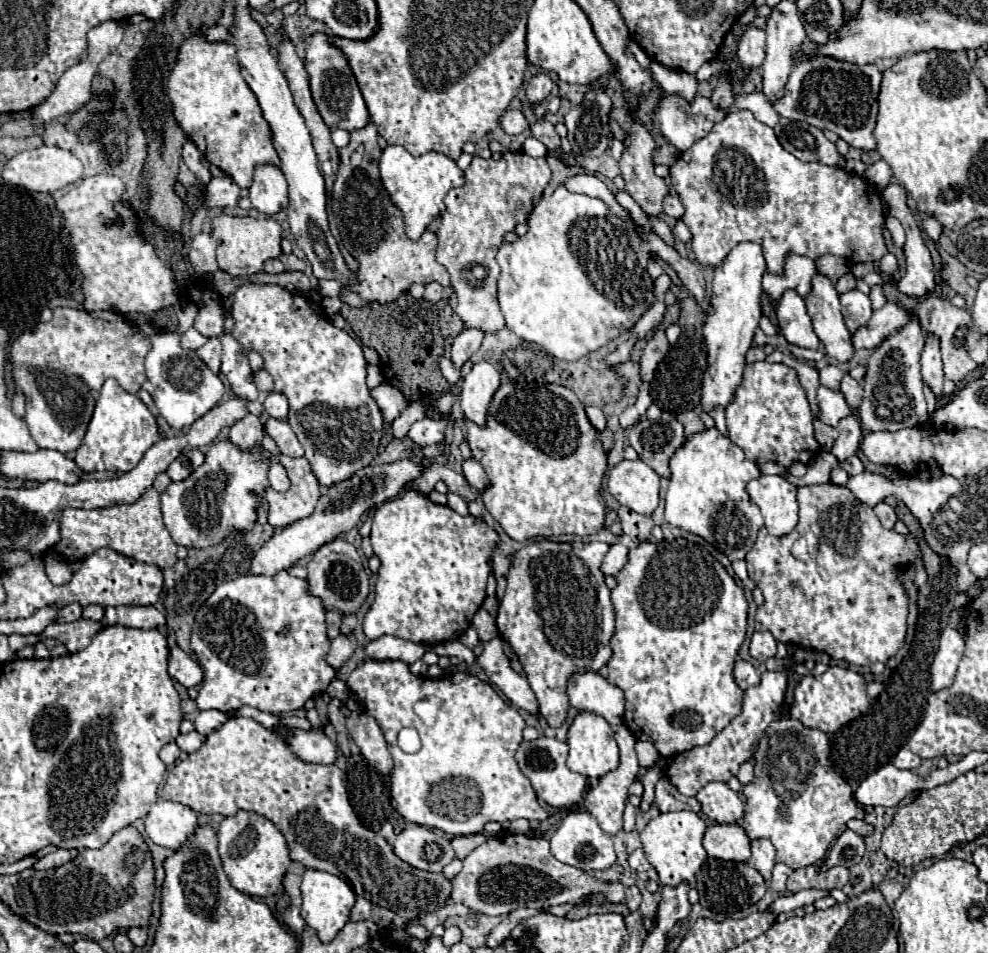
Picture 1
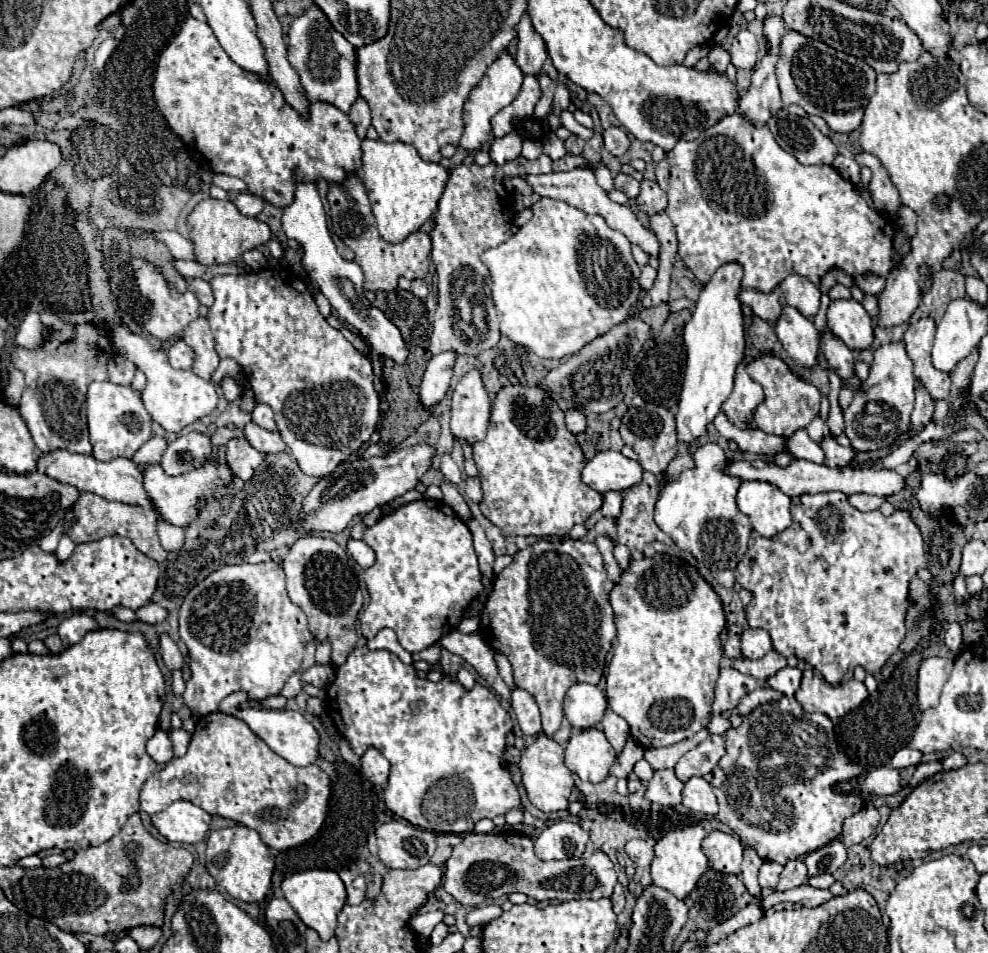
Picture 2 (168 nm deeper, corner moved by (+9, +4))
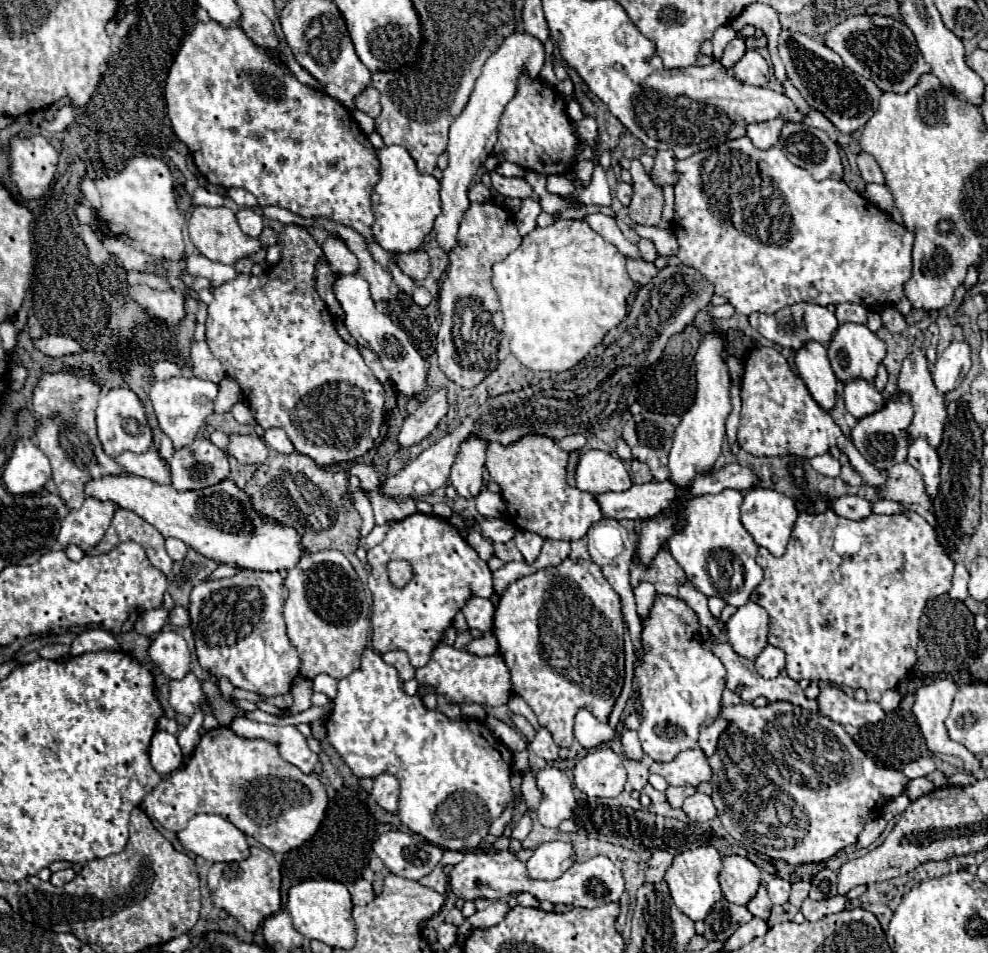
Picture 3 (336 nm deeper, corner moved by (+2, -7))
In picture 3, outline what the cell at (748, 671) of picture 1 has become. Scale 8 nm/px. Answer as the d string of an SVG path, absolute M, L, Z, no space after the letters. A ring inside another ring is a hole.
M719 717L713 725L709 725L707 729L703 729L703 731L701 731L701 735L699 735L699 749L701 749L707 757L711 757L711 755L715 753L717 739L719 739L719 735L723 733L723 729L725 729L727 725L729 725L729 723L727 723L727 721L723 721L723 719Z

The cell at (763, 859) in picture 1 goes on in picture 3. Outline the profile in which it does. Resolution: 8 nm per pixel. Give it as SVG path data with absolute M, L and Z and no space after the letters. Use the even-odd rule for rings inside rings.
M761 885L759 891L757 891L757 895L749 901L747 909L753 913L753 917L759 917L759 919L767 921L769 919L769 913L771 913L771 907L773 907L773 903L769 901L767 889L765 889L765 885Z

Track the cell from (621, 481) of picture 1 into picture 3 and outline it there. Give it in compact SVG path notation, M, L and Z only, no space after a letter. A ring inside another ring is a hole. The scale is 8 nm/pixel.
M583 451L575 467L575 487L591 495L607 491L627 491L631 487L631 477L621 459L605 451Z

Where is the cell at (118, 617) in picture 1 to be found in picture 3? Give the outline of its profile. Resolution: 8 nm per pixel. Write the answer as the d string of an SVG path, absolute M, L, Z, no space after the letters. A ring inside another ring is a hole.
M173 607L173 609L171 609L169 623L177 625L177 627L189 627L189 623L191 623L191 619L189 619L189 611L187 611L185 607Z

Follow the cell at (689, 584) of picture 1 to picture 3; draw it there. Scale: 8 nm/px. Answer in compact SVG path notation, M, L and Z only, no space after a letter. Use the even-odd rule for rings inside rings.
M659 595L647 621L643 621L643 647L645 659L635 667L635 677L639 683L641 705L643 705L643 723L639 727L639 739L643 743L643 751L655 761L671 761L677 753L687 749L697 749L697 739L703 727L711 725L721 711L721 693L725 689L725 667L723 663L709 651L707 643L697 639L709 637L709 629L697 623L697 615L679 599Z

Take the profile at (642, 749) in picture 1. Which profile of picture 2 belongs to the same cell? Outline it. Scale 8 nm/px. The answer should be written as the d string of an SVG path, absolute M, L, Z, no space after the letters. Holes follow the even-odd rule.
M642 758L640 762L636 762L636 766L634 766L634 774L640 778L640 780L644 780L644 782L648 782L650 778L652 778L652 774L654 774L654 770L650 768L650 764Z

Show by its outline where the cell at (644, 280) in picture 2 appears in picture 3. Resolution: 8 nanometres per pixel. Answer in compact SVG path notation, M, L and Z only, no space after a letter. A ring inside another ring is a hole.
M627 257L627 271L629 271L631 279L637 285L647 285L657 275L659 269L653 263L647 263L643 259L631 259L631 257Z

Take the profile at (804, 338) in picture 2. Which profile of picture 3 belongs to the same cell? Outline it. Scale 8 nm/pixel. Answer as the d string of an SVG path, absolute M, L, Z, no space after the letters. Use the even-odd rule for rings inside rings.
M811 341L797 351L795 365L811 397L823 407L823 411L831 411L837 401L837 379L827 359L827 349L821 343Z

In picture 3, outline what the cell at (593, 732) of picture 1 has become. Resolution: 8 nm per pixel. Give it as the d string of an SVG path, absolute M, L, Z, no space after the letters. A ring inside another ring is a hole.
M611 749L589 751L573 769L575 785L589 797L617 797L627 781L623 761Z

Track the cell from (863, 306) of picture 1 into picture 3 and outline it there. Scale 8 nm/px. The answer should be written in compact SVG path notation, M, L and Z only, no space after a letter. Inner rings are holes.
M845 323L835 331L827 357L841 383L843 379L867 379L873 383L877 367L885 359L885 343L867 325Z

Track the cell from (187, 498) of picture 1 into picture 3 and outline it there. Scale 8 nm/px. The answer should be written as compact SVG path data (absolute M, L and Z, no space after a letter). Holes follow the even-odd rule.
M147 449L145 453L133 453L133 451L123 451L115 457L115 461L131 475L147 477L157 483L171 483L169 469L161 463L157 453L153 449Z

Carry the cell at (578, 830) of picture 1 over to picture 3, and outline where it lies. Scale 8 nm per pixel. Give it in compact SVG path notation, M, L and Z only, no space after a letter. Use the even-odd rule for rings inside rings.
M551 841L533 851L533 855L527 859L527 873L531 879L557 879L573 863L573 847L565 841Z

